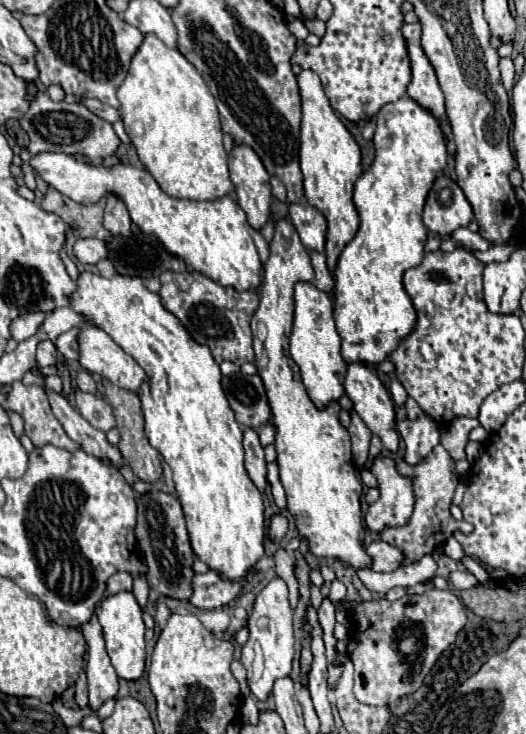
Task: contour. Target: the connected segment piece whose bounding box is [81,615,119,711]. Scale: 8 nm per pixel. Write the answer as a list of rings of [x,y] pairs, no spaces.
[[[97,615],[91,617],[91,621],[87,625],[81,625],[81,633],[89,645],[89,659],[87,659],[89,707],[93,711],[97,711],[107,699],[113,699],[117,695],[119,677],[107,657]]]

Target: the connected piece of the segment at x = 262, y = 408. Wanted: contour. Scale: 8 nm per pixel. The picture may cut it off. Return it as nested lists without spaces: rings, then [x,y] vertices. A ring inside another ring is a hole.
[[[235,373],[223,377],[221,385],[241,427],[251,425],[253,429],[259,429],[271,419],[271,407],[267,405],[267,395],[259,375]]]

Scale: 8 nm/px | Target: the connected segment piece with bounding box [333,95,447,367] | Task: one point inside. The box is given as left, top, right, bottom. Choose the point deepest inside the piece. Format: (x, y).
(373, 313)

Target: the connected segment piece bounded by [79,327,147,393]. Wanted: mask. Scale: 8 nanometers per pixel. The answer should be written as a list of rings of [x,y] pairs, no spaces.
[[[97,327],[81,329],[79,355],[81,367],[85,367],[89,373],[97,373],[131,393],[137,393],[147,379],[137,361],[123,353],[123,349],[119,349],[119,345]]]

